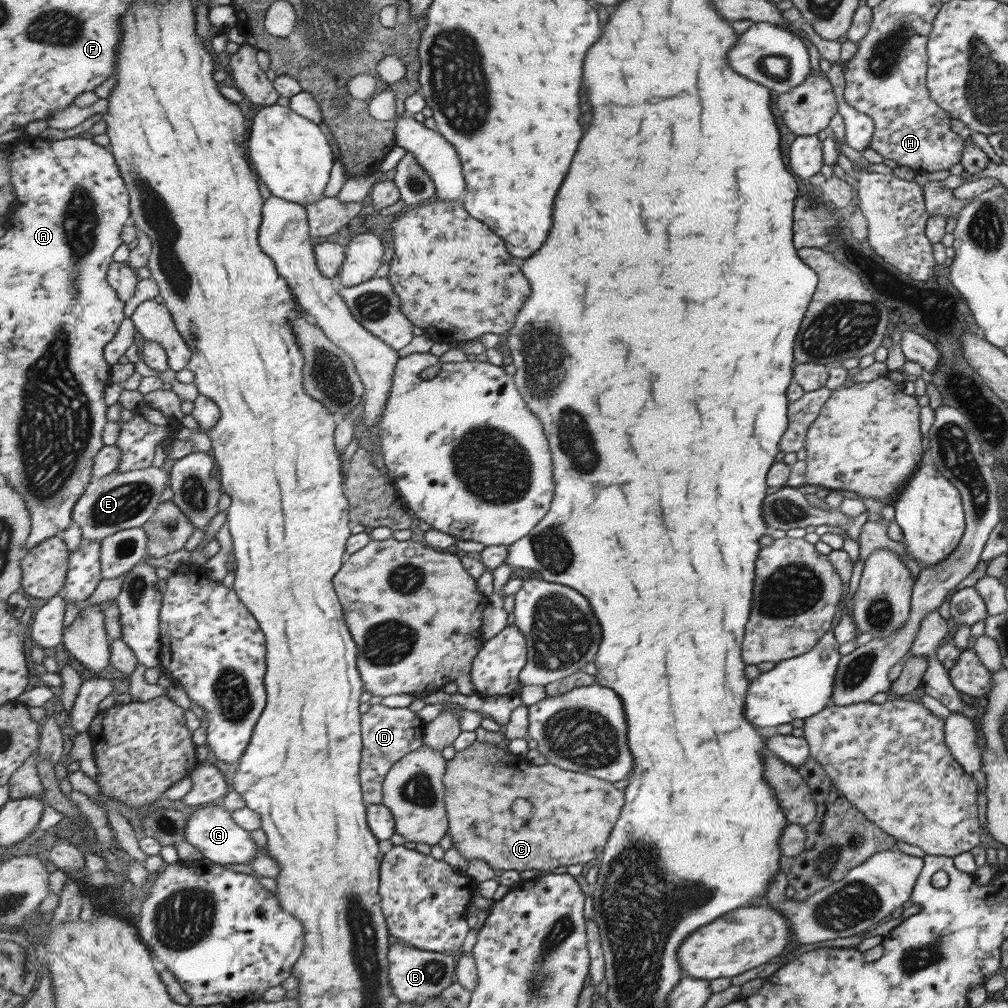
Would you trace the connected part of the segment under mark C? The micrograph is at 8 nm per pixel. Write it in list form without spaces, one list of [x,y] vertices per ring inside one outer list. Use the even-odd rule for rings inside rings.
[[[475,740],[466,749],[459,751],[448,761],[445,778],[443,783],[446,786],[446,809],[450,817],[450,838],[457,851],[469,863],[474,860],[484,860],[489,863],[493,869],[503,871],[514,870],[518,873],[523,871],[550,871],[554,868],[568,867],[576,864],[585,865],[591,863],[593,859],[599,859],[603,854],[611,833],[614,832],[615,825],[619,817],[622,816],[622,810],[626,806],[626,794],[618,790],[614,783],[591,776],[590,774],[580,773],[579,771],[565,770],[556,764],[545,763],[544,765],[535,766],[526,757],[515,756],[507,747],[499,748],[495,743],[481,742]],[[525,798],[532,804],[532,812],[527,817],[517,818],[511,811],[511,806],[515,800]]]

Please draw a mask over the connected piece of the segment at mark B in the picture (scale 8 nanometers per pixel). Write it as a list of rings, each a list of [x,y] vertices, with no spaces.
[[[401,940],[390,946],[390,979],[395,994],[402,1002],[419,1002],[440,995],[454,982],[458,982],[458,958],[450,952],[421,950]]]

